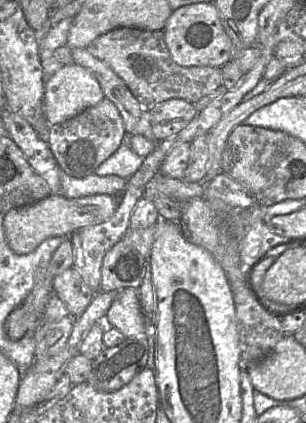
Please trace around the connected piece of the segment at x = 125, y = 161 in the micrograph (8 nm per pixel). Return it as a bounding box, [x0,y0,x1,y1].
[95,132,145,180]

